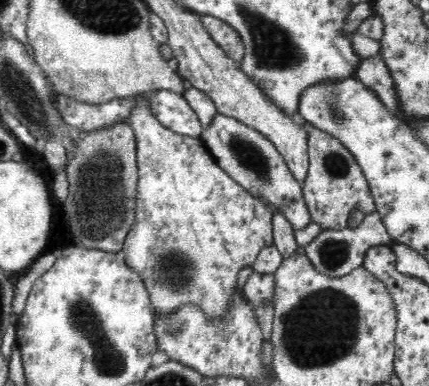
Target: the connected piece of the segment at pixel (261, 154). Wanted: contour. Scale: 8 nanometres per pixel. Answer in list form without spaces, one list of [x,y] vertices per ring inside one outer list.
[[[215,115],[211,123],[200,133],[215,163],[253,197],[265,201],[273,213],[286,215],[295,230],[309,225],[310,215],[303,199],[302,183],[293,178],[284,157],[272,141],[256,129],[233,117]]]

